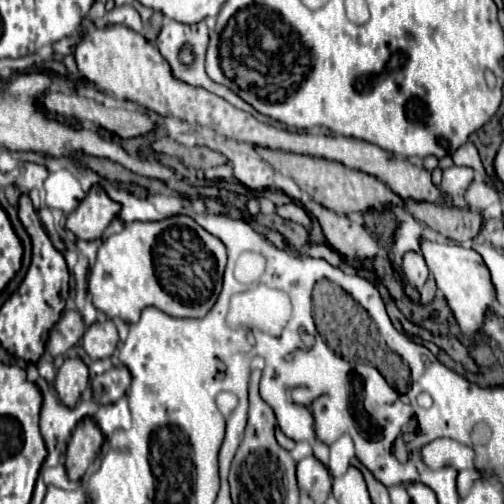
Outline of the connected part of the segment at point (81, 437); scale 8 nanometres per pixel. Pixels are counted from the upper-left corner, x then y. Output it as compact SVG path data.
M84 418L78 422L66 452L66 472L70 482L78 482L86 474L88 466L100 452L102 442L104 442L102 430L96 426L92 418Z

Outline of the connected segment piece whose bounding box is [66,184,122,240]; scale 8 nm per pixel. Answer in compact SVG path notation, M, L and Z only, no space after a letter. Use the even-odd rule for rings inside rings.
M94 184L84 202L80 202L80 206L68 214L66 228L82 240L102 238L104 230L118 216L120 208L122 206L114 202L100 184Z

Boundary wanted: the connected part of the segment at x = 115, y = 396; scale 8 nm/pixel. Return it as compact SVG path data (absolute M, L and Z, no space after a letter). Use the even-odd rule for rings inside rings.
M126 366L112 368L100 376L94 376L92 378L94 400L100 404L112 404L112 402L120 400L128 390L130 380L132 380L132 374Z

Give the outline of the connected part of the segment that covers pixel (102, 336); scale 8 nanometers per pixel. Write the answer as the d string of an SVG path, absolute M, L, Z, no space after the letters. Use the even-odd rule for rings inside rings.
M112 320L94 322L82 338L82 348L92 360L110 358L116 346L118 346L118 330Z

